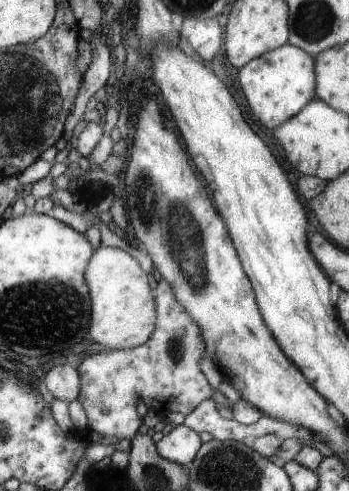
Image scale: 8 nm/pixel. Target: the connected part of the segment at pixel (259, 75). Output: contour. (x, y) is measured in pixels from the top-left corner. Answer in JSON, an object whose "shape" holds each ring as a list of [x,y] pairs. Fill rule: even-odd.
{"shape":[[[286,43],[254,58],[239,69],[238,81],[258,121],[274,129],[288,122],[317,97],[314,59],[302,48]]]}

